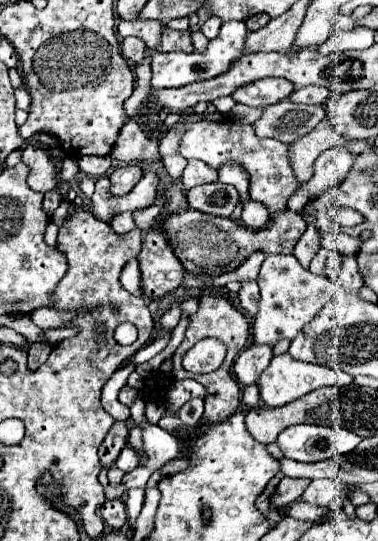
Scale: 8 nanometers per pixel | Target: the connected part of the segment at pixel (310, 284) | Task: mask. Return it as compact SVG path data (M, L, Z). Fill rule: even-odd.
M275 254L267 256L257 284L261 288L261 302L259 312L253 320L253 340L257 344L277 344L283 338L293 340L307 322L313 320L313 316L329 302L329 286L331 280L325 276L317 276L309 270L305 270L295 256Z

